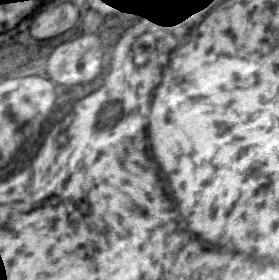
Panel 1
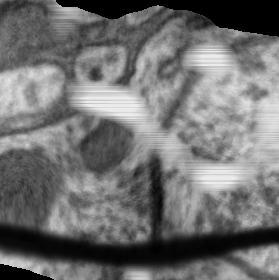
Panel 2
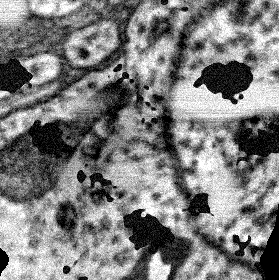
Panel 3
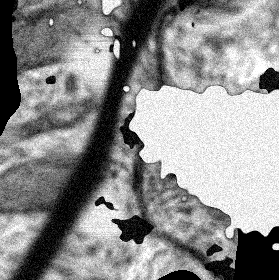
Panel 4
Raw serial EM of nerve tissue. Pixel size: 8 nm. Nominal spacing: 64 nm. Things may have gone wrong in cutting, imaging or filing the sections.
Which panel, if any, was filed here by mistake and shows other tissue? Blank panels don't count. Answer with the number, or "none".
none

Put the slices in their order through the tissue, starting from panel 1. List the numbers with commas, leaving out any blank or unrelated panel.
1, 4, 2, 3

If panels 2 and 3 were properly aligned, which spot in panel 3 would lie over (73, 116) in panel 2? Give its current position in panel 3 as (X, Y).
(79, 83)

